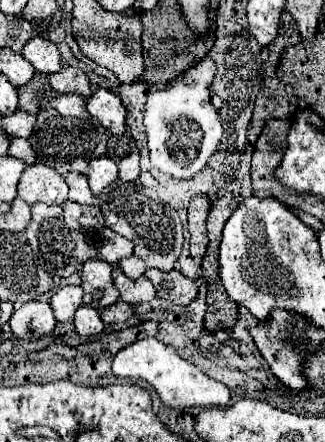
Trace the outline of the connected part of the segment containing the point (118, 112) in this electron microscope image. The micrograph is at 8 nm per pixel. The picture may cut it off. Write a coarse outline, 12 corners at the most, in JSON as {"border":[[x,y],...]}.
{"border":[[96,89],[88,113],[112,135],[126,133],[126,109],[114,91]]}

